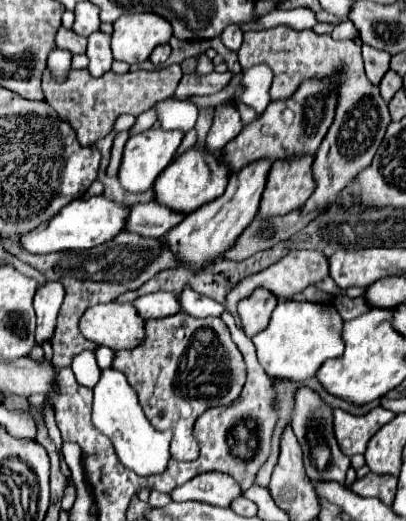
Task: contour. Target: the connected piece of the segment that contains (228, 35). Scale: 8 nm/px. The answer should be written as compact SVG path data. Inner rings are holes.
M229 25L223 35L221 35L221 41L227 49L231 51L237 51L241 47L241 39L243 39L243 31L237 27L237 25Z

